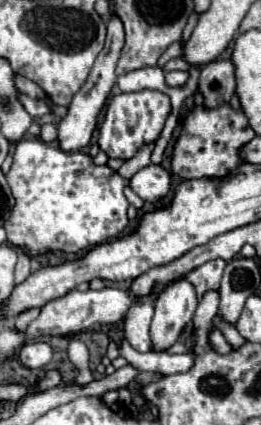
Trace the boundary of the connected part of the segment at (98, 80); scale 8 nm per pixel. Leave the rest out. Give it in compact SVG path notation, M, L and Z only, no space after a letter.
M112 17L110 23L108 23L108 37L106 37L106 45L104 49L100 51L100 55L96 57L96 63L90 71L90 77L86 79L86 85L74 95L70 107L68 107L68 113L66 117L58 123L58 147L62 151L82 151L90 139L92 139L92 133L96 129L96 119L98 119L98 113L102 109L102 105L106 103L106 97L110 95L110 89L112 85L116 83L116 75L114 75L114 67L116 67L116 61L120 57L120 49L124 45L124 29L122 29L122 23L118 21L118 17Z

